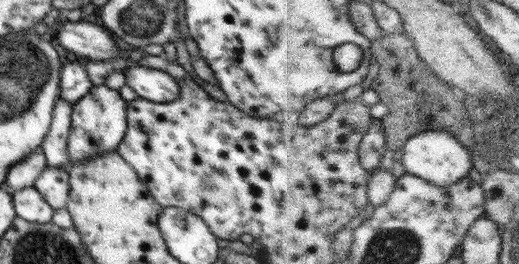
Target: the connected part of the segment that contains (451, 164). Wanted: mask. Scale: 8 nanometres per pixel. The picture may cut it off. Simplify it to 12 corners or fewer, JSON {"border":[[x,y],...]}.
{"border":[[450,130],[414,135],[408,172],[442,187],[474,168],[472,152]]}

